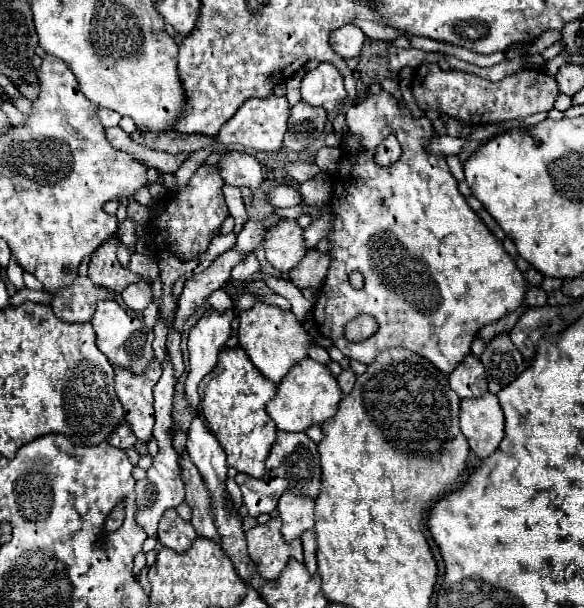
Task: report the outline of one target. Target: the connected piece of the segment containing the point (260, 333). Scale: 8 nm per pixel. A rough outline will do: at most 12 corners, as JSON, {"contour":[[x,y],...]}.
{"contour":[[240,312],[238,340],[274,384],[308,358],[312,338],[292,312]]}

